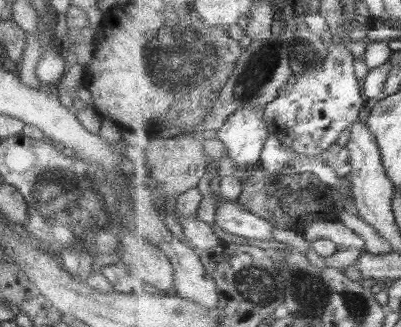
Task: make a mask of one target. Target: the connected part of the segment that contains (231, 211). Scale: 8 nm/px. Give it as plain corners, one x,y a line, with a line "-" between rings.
220,195
212,197
216,203
214,222
220,232
258,239
258,241
274,241
272,237
275,227
267,219
248,211
238,199
228,201

